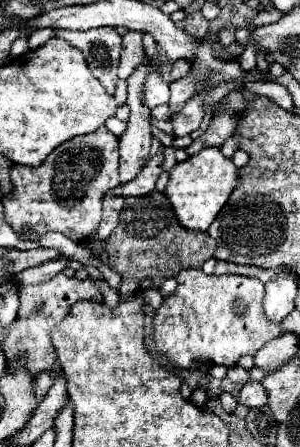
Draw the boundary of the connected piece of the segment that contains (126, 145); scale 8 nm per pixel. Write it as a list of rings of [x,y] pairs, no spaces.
[[[145,58],[145,64],[127,80],[127,84],[129,84],[127,106],[131,108],[131,118],[129,118],[125,134],[119,138],[119,178],[121,178],[121,184],[131,182],[141,172],[141,168],[147,164],[147,158],[149,158],[149,146],[151,146],[149,114],[151,114],[151,110],[143,102],[143,78],[147,76],[147,62],[149,62],[149,58]]]

